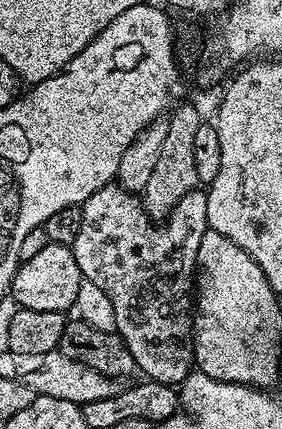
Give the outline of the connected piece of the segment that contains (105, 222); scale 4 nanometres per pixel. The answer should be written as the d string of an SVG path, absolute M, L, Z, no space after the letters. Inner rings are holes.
M111 183L100 187L100 191L86 200L80 207L82 210L82 226L80 227L80 235L76 235L73 243L74 258L80 267L83 278L85 280L96 283L96 287L100 287L100 291L104 291L104 295L108 295L108 299L112 299L112 308L116 311L116 327L124 343L128 347L128 351L132 351L132 359L135 366L139 370L143 369L145 376L152 381L159 381L165 385L177 386L179 383L189 378L194 364L194 318L196 316L196 274L198 272L198 252L200 251L200 239L204 239L208 228L208 199L206 198L207 190L199 187L193 189L188 195L184 195L180 199L180 203L176 203L176 207L171 211L169 217L164 222L164 227L156 227L149 213L146 212L146 206L137 196L131 195L118 183Z

